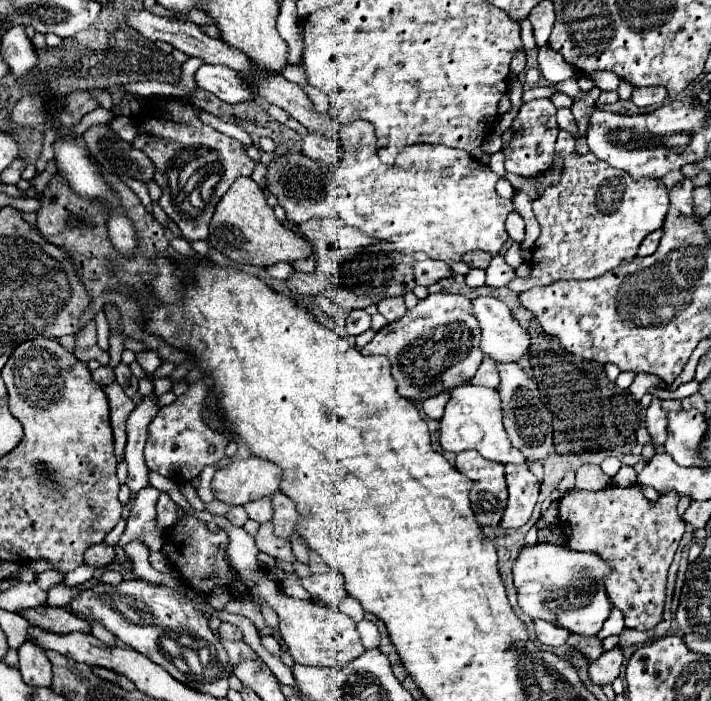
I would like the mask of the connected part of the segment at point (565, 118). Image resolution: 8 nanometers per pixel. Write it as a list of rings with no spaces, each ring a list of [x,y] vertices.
[[[559,109],[557,111],[557,123],[559,123],[559,129],[563,131],[569,131],[573,135],[573,139],[579,139],[579,129],[575,125],[575,119],[573,119],[573,113],[569,109]]]

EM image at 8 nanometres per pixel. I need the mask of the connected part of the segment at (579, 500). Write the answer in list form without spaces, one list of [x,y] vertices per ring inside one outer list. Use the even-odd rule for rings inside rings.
[[[609,487],[603,491],[569,491],[559,501],[559,523],[567,535],[567,545],[573,551],[595,553],[599,555],[609,567],[609,575],[603,577],[603,585],[607,597],[613,607],[617,607],[625,617],[625,627],[647,631],[653,629],[663,615],[665,603],[665,585],[667,585],[667,571],[677,551],[677,545],[685,533],[685,521],[677,515],[677,495],[661,495],[659,501],[653,505],[649,503],[641,487]]]

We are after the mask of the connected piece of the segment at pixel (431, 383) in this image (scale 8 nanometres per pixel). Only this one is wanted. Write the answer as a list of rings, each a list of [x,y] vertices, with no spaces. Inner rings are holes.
[[[441,291],[419,301],[413,311],[407,311],[399,321],[385,325],[371,343],[367,343],[363,355],[385,355],[391,363],[391,373],[399,383],[397,391],[409,401],[425,401],[447,389],[469,383],[481,361],[479,349],[481,327],[473,315],[471,297]]]

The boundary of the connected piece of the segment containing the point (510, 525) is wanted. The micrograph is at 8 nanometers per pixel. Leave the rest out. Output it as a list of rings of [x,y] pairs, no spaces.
[[[505,465],[507,471],[507,485],[509,485],[509,499],[505,513],[501,517],[503,529],[519,529],[523,527],[537,503],[539,495],[539,481],[529,471],[529,465]]]

